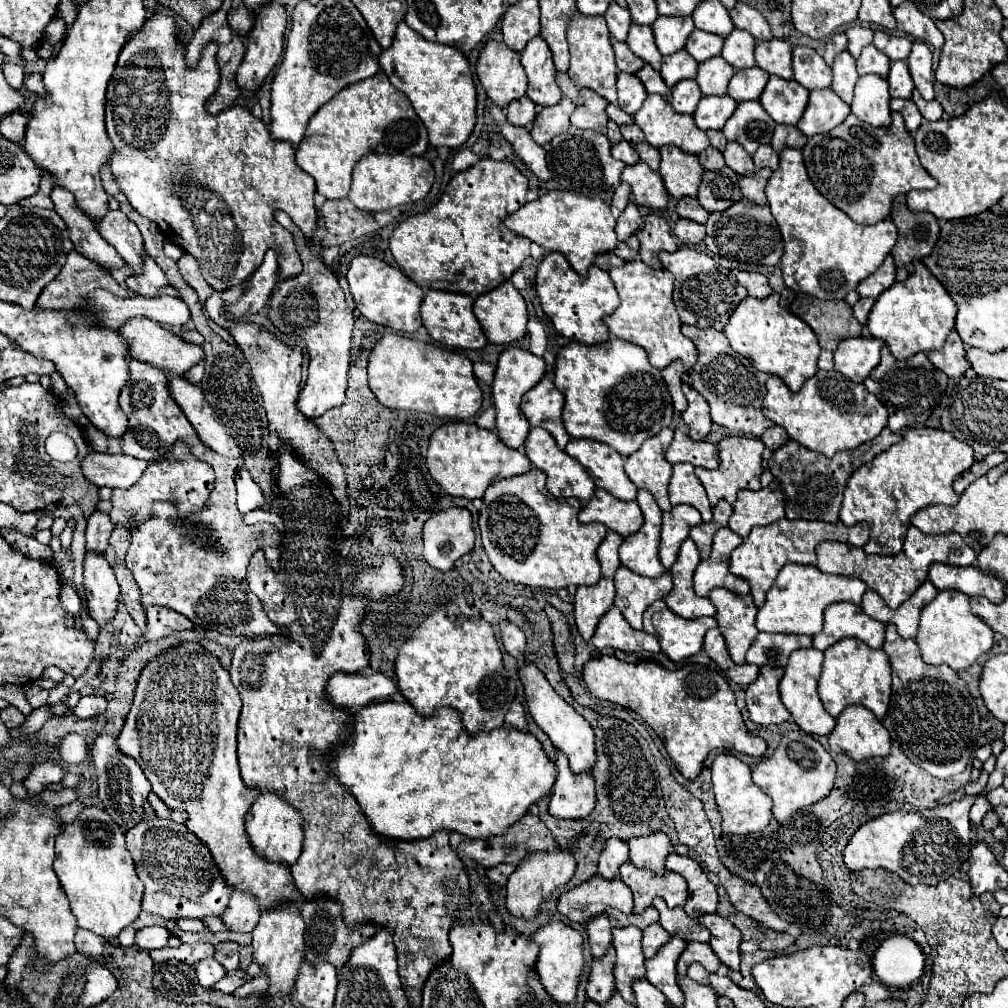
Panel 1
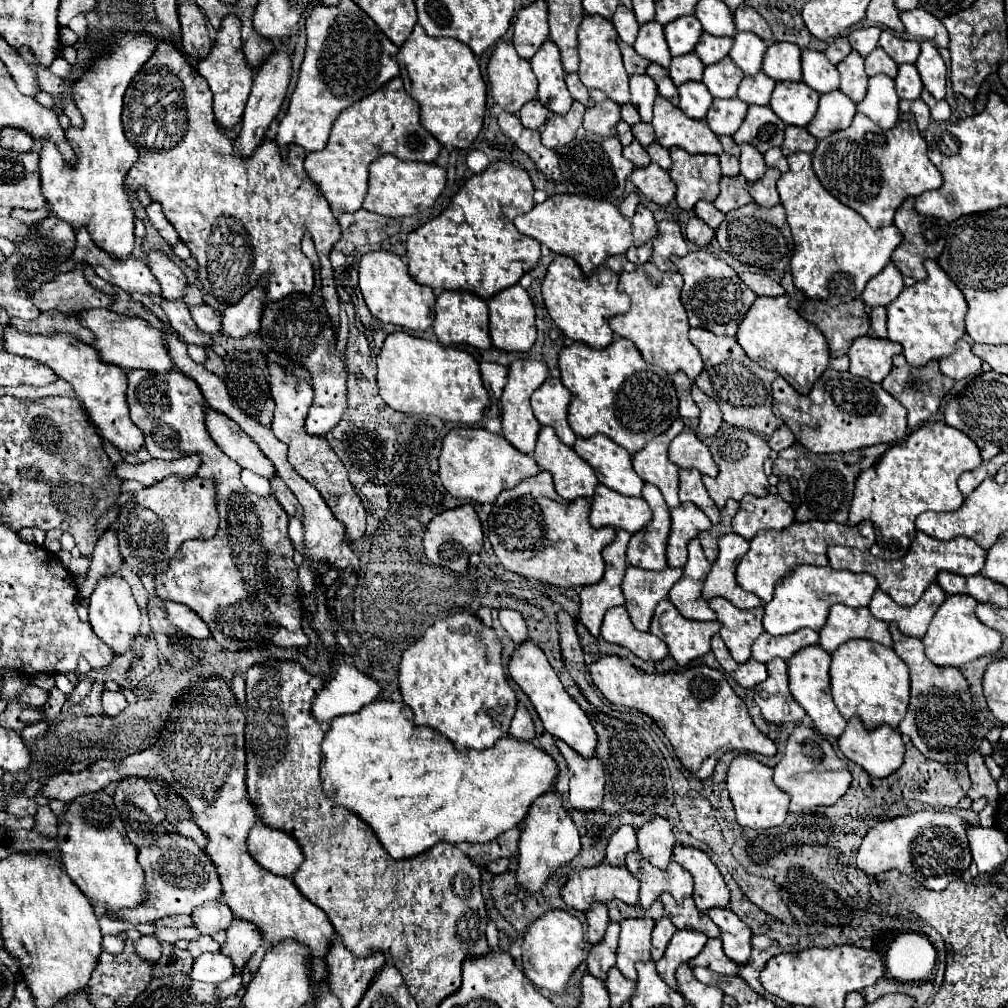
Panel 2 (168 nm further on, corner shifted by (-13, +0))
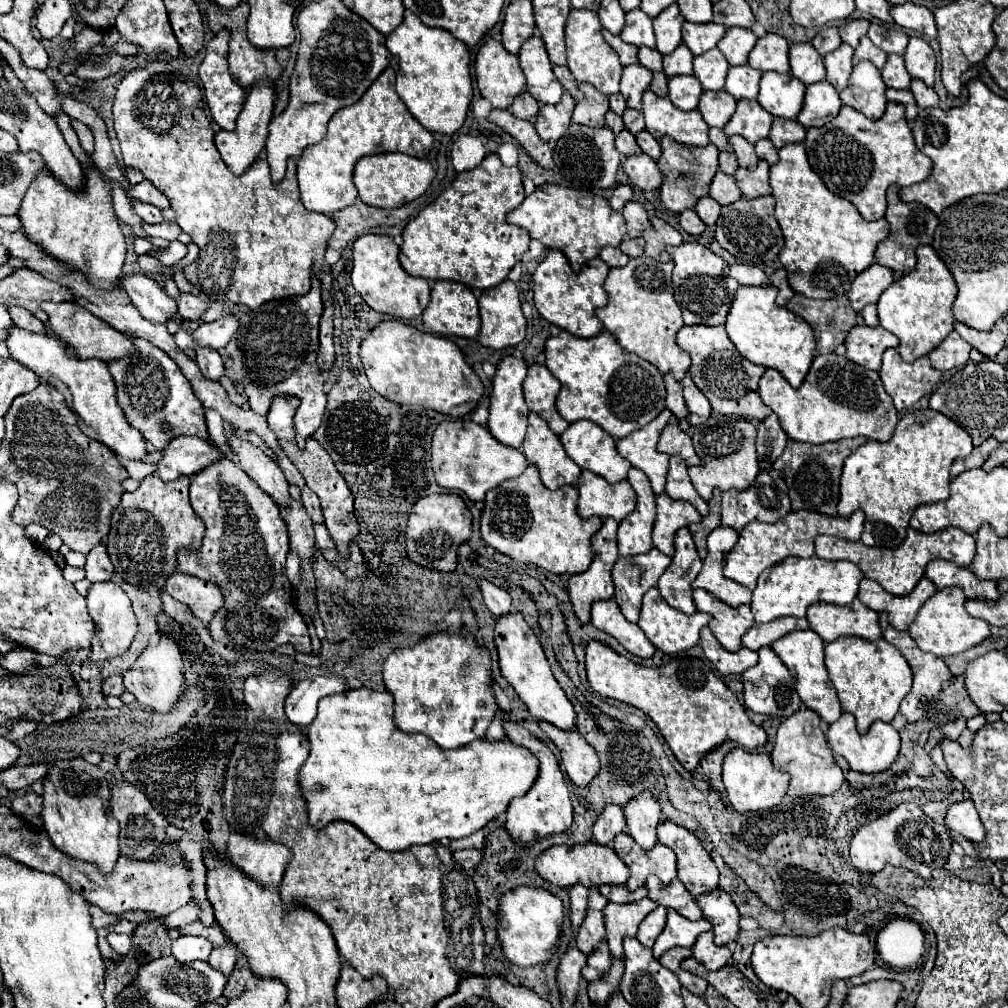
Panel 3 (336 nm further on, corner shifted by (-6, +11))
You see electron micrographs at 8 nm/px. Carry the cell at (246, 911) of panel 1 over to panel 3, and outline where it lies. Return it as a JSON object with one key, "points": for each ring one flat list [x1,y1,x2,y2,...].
{"points":[[226,941,226,945,222,949,212,949,210,957,208,957,208,965,220,973,224,973,226,977,230,977,234,965,236,965,236,959,238,959,240,951,234,943]]}

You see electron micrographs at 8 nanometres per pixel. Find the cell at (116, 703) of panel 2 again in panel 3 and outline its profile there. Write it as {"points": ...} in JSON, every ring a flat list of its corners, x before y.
{"points":[[120,675,108,677,104,681,104,685,102,685,102,691,104,691,104,695,116,695,116,697,120,697,126,691,124,689,124,683,122,683,122,677]]}

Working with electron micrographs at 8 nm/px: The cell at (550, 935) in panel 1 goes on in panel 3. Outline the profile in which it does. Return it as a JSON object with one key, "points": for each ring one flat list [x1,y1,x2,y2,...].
{"points":[[516,887,508,891,498,905,496,935,502,945,504,957,518,967,534,967,546,963,556,953,560,923,564,919,562,901,542,887]]}

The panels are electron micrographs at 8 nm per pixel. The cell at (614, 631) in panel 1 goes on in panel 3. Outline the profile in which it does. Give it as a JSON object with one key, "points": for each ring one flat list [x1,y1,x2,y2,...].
{"points":[[614,599,592,603,592,625,610,633,628,653,648,659,654,655,654,645,648,645,648,639,636,623,630,623,618,609]]}

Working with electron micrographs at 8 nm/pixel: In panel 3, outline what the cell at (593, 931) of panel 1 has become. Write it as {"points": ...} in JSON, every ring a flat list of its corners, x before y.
{"points":[[584,885,570,887,570,923,572,923,574,933,578,931,580,923,584,921,586,905,588,905,588,889]]}

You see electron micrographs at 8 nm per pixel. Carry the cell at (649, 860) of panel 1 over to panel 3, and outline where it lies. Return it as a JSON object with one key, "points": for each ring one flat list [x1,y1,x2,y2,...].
{"points":[[638,793,624,807,624,817,628,823,628,833,642,849,652,849,658,843,656,825,662,821,662,811,652,793]]}

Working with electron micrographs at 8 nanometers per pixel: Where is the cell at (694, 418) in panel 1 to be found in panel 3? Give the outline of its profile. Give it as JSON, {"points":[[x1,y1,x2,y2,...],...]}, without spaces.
{"points":[[686,375,682,379,682,385,684,385,684,401,686,401,686,407,688,407,688,421,690,421,690,425,704,423,710,417,710,411,712,411,712,407,708,405,708,399,692,383,690,375]]}

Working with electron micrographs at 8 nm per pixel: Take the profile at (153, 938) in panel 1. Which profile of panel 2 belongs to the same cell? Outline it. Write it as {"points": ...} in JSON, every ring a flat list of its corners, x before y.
{"points":[[141,936,141,940,135,944,135,952,145,958,145,960,159,960,159,952,161,952,161,942,155,936]]}

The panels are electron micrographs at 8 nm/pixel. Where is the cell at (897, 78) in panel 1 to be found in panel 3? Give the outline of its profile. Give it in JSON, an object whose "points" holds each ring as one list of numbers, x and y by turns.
{"points":[[888,55,886,65,882,67,882,79,886,87,894,87,894,89,908,89,910,85,910,75,906,71,904,59,902,55]]}

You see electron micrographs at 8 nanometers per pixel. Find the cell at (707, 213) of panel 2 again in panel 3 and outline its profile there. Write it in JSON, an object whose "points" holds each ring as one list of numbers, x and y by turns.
{"points":[[704,197,704,199,700,199,698,205,696,205,696,213,698,213,698,217,700,217,706,225,714,225,716,219,718,219,718,215,720,215,720,203,714,201,712,197]]}

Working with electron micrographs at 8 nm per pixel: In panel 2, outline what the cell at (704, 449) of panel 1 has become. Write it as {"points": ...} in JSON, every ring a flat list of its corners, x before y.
{"points":[[687,426,669,446,669,460,677,464,679,468,699,468,701,474,717,476,717,464,709,452,709,446,705,446,691,426]]}

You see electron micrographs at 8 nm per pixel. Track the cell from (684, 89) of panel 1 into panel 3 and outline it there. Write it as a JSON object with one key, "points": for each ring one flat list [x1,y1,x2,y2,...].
{"points":[[676,75,668,79,668,99,682,111,696,109,702,95,702,85,694,75]]}

